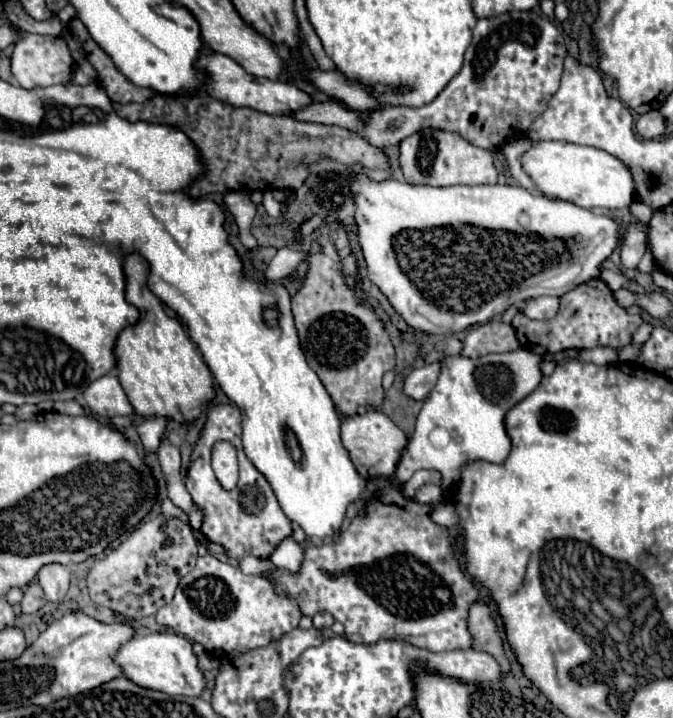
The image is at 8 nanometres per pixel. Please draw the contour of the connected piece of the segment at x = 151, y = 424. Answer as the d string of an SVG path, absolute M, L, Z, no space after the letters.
M154 419L154 421L144 421L144 423L140 423L136 427L138 435L142 439L142 445L144 445L144 449L148 453L156 453L158 445L160 445L160 437L162 437L162 433L166 429L166 423L168 423L168 419L162 419L162 421Z

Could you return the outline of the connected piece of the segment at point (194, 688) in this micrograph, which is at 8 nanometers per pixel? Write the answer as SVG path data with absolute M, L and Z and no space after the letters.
M150 633L142 637L132 637L132 641L124 643L116 653L116 665L120 665L122 675L128 677L128 681L136 685L144 685L146 689L156 689L168 695L186 695L186 697L198 697L204 691L204 673L198 669L198 659L192 653L192 643L180 635L174 633Z

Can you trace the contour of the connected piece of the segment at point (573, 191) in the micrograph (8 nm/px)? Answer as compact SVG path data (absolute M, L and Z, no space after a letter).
M516 135L502 145L502 153L508 163L510 175L528 191L540 191L546 197L570 201L578 207L592 209L620 209L634 203L634 181L632 173L616 157L576 143L566 141L532 141Z

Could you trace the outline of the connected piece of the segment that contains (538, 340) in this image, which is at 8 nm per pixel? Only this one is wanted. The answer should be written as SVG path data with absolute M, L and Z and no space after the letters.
M594 277L562 295L560 311L552 321L528 319L522 311L518 311L512 319L512 327L516 331L520 347L528 347L532 351L540 349L540 353L556 353L560 349L592 349L598 345L622 349L632 341L632 335L640 325L642 317L628 315L626 309L616 303L612 289L600 277Z

